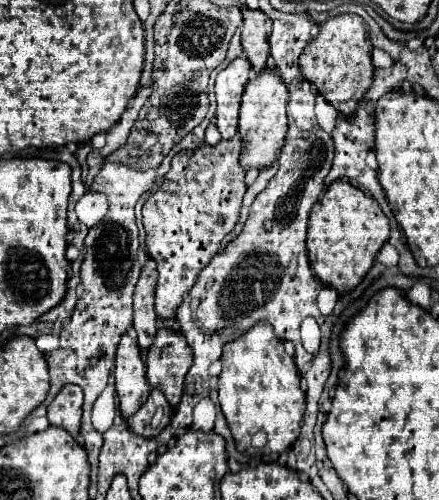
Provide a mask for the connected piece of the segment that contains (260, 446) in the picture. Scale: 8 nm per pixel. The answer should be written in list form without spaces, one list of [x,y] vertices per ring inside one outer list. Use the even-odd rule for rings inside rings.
[[[259,323],[257,327],[249,329],[235,341],[223,347],[223,371],[219,375],[219,405],[231,429],[231,435],[237,443],[237,451],[252,457],[271,455],[271,453],[285,453],[293,447],[299,437],[303,413],[305,413],[305,393],[301,391],[301,377],[295,367],[293,357],[289,357],[283,349],[281,339],[275,337],[271,325]]]

